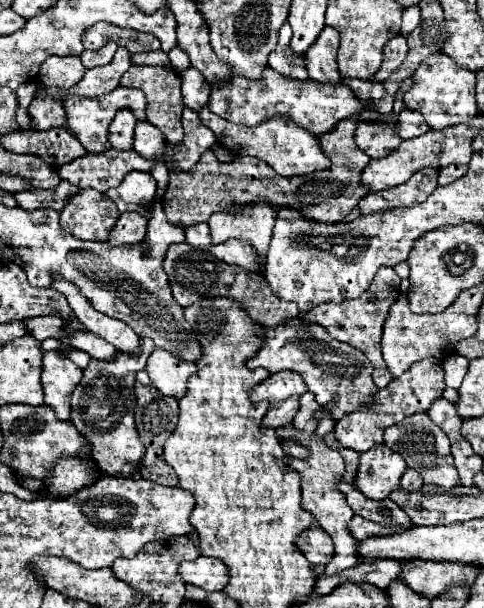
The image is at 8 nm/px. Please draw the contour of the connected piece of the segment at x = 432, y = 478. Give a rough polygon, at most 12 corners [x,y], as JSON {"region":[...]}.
{"region":[[426,413],[386,427],[424,483],[452,489],[458,473],[446,433]]}

